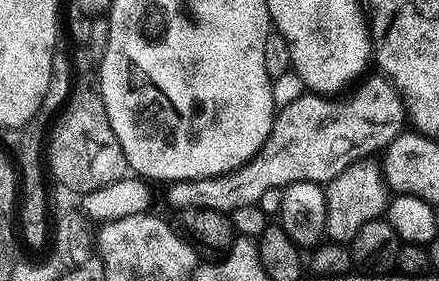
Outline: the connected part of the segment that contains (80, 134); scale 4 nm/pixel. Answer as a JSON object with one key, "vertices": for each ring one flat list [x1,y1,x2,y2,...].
{"vertices":[[73,90,67,103,55,116,51,131,52,136,49,134,46,139,46,167,51,178,53,175,66,190,77,191,76,195,81,197,129,174,122,145,118,145,118,137,114,137,114,128,106,115,106,105,99,90]]}

